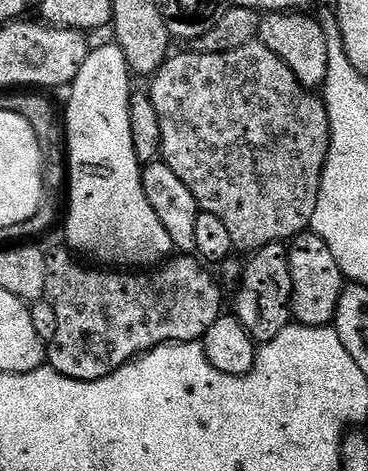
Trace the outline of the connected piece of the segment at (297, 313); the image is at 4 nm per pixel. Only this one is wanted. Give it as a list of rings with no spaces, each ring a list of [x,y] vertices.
[[[311,230],[292,237],[287,249],[295,323],[303,324],[306,328],[329,327],[335,321],[338,302],[346,287],[345,269],[338,258],[330,254],[330,246],[326,246],[326,242],[322,242],[322,238],[318,238],[318,234]]]

